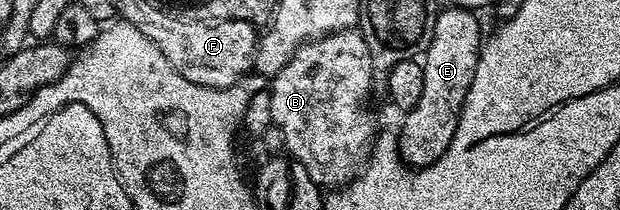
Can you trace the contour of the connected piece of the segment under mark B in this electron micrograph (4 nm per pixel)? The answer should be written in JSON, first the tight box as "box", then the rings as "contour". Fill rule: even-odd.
{"box":[269,29,377,188],"contour":[[[358,29],[334,30],[321,38],[312,38],[303,43],[297,52],[270,79],[269,91],[272,98],[273,125],[281,128],[285,136],[286,153],[299,162],[309,172],[309,176],[320,188],[342,188],[359,175],[367,165],[373,143],[377,137],[375,118],[367,107],[367,97],[371,94],[371,57]]]}

